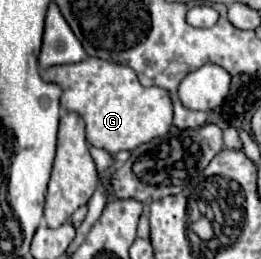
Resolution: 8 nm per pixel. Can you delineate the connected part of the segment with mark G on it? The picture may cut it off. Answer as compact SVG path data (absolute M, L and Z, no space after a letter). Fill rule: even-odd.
M86 58L78 64L50 66L42 70L42 78L62 86L62 108L78 112L84 118L86 140L96 148L104 148L114 154L120 150L134 150L156 136L164 136L172 126L172 102L168 90L142 86L136 72L128 66L100 58Z

